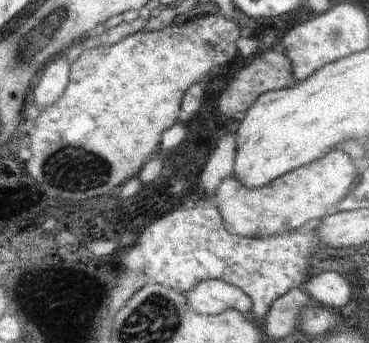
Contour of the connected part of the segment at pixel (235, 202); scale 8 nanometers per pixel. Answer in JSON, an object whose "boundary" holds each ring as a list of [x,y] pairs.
{"boundary":[[[333,149],[333,153],[325,153],[321,161],[311,161],[309,165],[292,169],[260,188],[250,188],[235,176],[225,177],[219,182],[210,203],[220,211],[225,229],[230,234],[264,238],[299,230],[307,221],[318,223],[323,213],[327,213],[327,207],[337,203],[341,197],[347,197],[353,183],[353,161],[341,149]]]}

